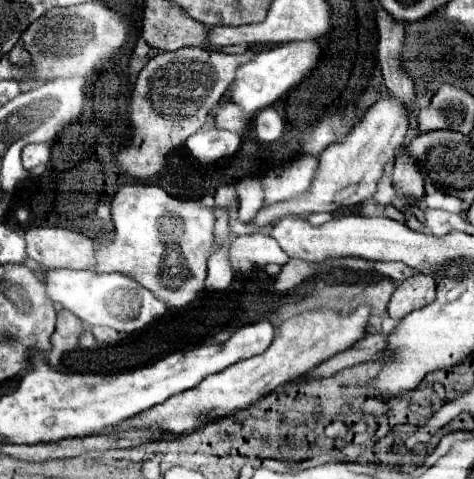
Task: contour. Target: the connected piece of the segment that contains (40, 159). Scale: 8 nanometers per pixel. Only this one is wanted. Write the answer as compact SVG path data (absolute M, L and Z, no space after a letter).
M28 144L22 150L22 166L26 170L32 170L38 164L46 164L48 160L50 160L48 144Z

